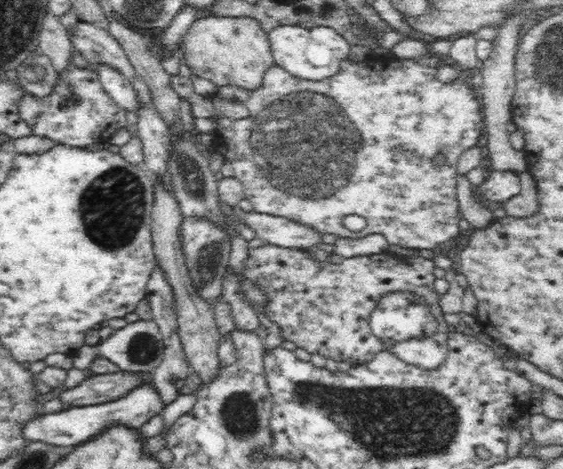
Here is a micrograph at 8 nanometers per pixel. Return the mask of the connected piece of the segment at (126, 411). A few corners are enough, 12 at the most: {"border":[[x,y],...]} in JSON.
{"border":[[152,384],[127,396],[36,415],[28,442],[72,447],[113,423],[139,429],[162,414]]}

